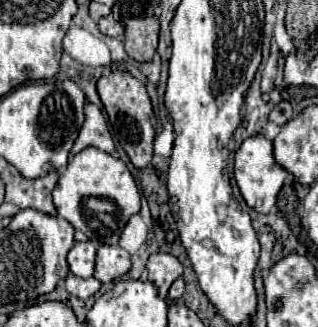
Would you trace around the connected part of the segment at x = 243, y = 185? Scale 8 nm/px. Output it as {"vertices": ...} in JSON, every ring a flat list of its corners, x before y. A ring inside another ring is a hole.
{"vertices":[[262,133,252,135,248,139,244,139,244,143,240,145,240,149,236,151,234,157,234,179,238,183,238,189,244,197,244,201,248,203,248,207,252,207,258,213,270,213,276,207,276,197,284,185,288,171,284,171,284,167,280,167,274,159,274,151,272,151,272,141,266,139]]}

